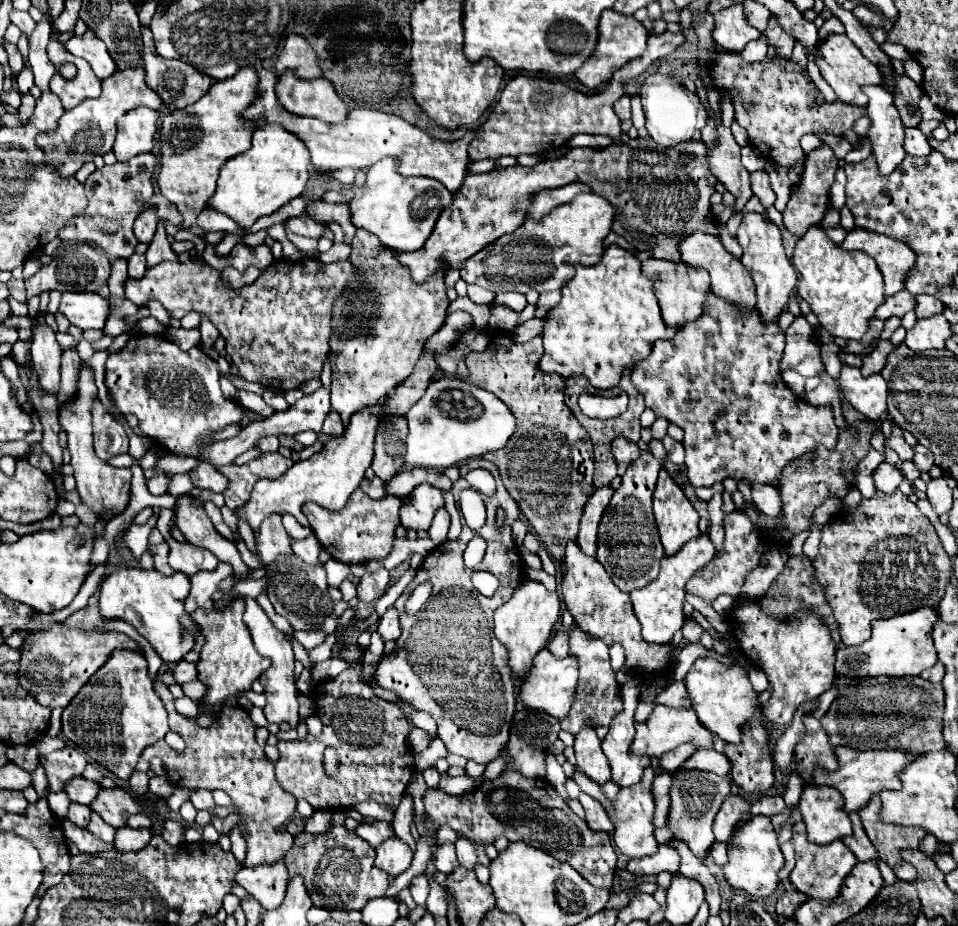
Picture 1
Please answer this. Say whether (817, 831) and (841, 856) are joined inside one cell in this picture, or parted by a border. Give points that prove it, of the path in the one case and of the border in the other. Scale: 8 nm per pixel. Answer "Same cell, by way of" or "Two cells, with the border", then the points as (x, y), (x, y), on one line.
Two cells, with the border (803, 821), (803, 823), (805, 823), (806, 825), (808, 840), (811, 843), (824, 845), (830, 844), (830, 842), (834, 842), (834, 840), (843, 839)

